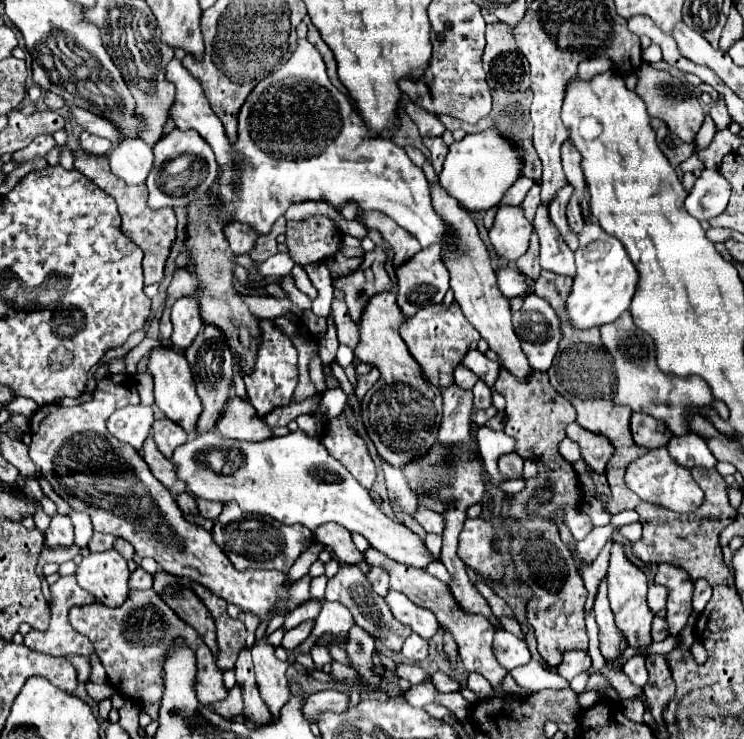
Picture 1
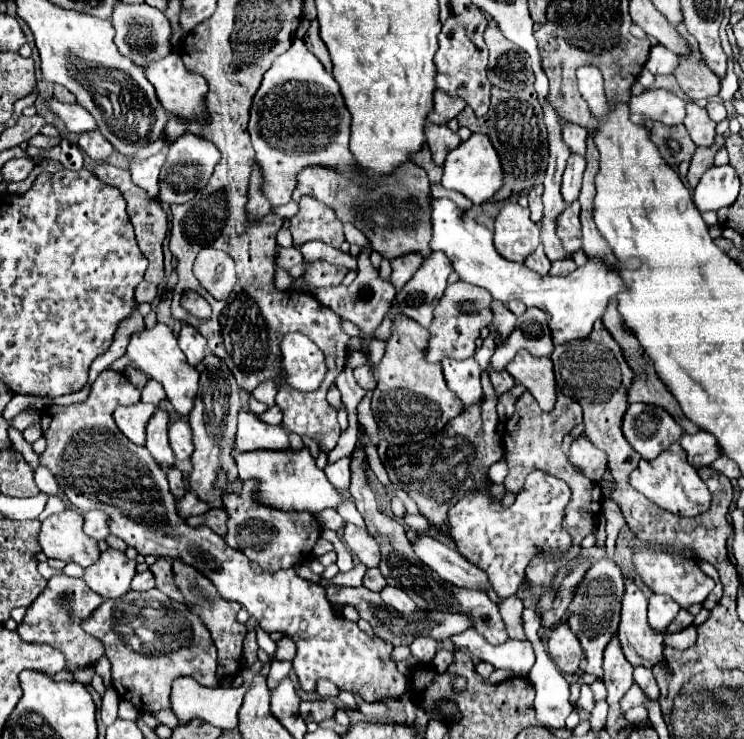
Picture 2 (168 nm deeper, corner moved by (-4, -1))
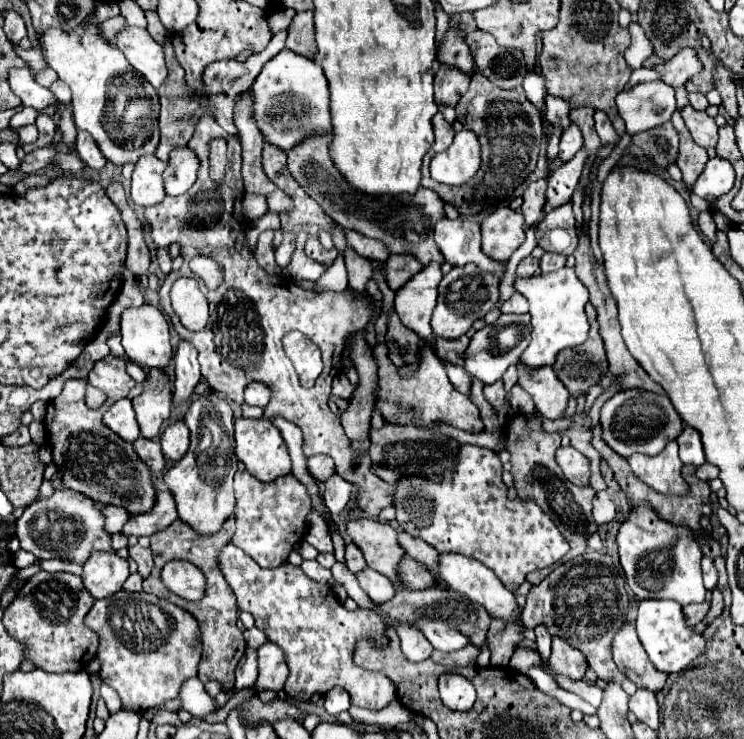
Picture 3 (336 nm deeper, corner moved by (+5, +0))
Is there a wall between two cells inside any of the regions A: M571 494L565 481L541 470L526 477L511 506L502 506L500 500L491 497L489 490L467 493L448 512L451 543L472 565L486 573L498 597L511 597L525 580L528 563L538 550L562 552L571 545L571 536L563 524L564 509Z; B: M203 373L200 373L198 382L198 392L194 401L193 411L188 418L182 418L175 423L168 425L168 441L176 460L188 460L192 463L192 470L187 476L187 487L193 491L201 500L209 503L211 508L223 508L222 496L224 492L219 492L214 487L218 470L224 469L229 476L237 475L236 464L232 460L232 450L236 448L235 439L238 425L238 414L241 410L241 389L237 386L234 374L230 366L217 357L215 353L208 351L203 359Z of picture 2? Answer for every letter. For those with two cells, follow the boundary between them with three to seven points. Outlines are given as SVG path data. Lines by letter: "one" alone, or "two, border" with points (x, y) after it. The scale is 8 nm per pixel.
A: one
B: two, border (187, 419), (191, 427), (193, 443), (190, 458)

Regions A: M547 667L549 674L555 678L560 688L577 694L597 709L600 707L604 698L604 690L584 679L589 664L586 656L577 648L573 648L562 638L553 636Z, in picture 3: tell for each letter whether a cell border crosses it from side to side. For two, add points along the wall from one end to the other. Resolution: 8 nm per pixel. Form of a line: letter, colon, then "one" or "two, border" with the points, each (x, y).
A: two, border (555, 678), (564, 677), (573, 680), (583, 680)

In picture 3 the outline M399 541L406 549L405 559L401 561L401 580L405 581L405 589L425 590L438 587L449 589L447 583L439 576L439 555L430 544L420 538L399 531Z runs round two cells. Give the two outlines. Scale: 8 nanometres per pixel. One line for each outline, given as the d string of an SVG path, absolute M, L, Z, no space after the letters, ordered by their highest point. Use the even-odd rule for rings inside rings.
M399 531L399 541L406 549L406 555L416 560L418 564L426 568L434 576L435 587L449 589L447 583L439 576L439 555L430 544L420 538L410 536L407 532Z
M410 556L401 561L400 573L401 580L405 581L405 589L425 590L435 587L434 576Z

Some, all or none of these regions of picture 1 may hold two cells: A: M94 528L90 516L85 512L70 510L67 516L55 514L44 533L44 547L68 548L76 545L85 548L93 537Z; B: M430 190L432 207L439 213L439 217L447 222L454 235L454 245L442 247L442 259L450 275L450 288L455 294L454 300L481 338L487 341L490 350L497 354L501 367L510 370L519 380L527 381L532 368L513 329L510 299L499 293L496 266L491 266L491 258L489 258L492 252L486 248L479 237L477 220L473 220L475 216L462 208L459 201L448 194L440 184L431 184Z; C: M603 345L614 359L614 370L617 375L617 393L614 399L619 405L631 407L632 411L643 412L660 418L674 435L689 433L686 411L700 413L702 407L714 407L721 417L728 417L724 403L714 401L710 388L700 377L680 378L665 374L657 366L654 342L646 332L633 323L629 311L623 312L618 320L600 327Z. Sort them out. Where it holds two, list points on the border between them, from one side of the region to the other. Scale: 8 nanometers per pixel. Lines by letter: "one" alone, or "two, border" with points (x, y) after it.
A: two, border (66, 516), (70, 519), (73, 527), (74, 544)
B: one
C: one

